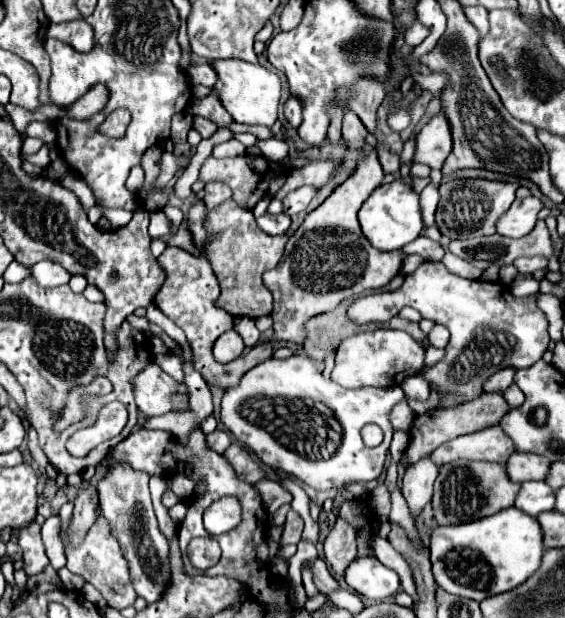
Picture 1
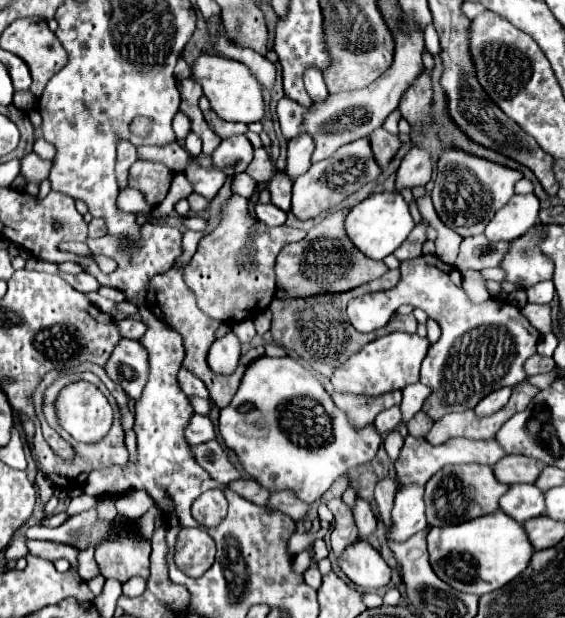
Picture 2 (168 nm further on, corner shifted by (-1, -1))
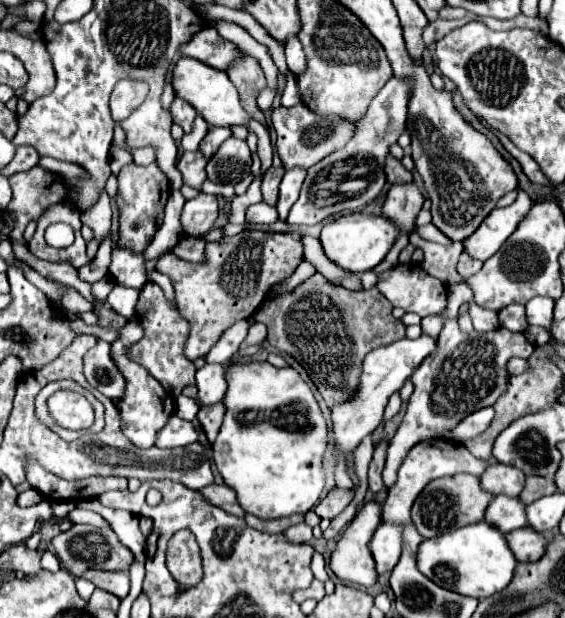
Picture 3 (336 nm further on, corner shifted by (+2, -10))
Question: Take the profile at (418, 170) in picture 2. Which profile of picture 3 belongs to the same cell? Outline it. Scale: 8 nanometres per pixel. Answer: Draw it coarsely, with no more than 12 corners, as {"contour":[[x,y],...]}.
{"contour":[[416,184],[392,186],[382,214],[410,234],[422,210]]}

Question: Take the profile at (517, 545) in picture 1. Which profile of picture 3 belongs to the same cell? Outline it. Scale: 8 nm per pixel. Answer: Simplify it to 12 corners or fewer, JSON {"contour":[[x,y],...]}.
{"contour":[[476,522],[418,546],[446,590],[484,598],[516,564],[504,534]]}

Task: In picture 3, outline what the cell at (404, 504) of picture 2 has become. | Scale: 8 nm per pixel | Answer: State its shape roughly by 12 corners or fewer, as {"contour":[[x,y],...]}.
{"contour":[[380,524],[370,540],[378,576],[396,566],[402,550],[394,524]]}

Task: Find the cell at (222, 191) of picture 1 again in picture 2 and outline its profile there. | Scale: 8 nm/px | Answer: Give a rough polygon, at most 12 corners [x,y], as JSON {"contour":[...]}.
{"contour":[[195,163],[185,169],[195,191],[213,199],[227,181],[219,169],[201,169]]}

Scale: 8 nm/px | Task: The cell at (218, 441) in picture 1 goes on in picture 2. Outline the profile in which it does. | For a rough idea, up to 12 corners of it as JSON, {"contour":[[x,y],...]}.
{"contour":[[193,415],[185,437],[191,445],[213,441],[211,419]]}

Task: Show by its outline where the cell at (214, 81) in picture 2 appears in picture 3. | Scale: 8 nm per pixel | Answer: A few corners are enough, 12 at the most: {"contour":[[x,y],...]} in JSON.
{"contour":[[182,56],[174,96],[210,126],[250,120],[226,72]]}

